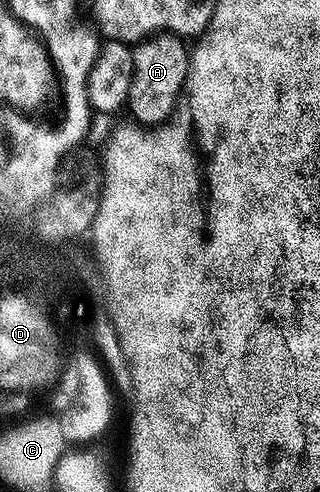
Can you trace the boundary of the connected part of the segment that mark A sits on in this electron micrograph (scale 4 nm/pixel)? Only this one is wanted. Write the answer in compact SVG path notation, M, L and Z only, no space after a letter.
M170 34L152 36L140 41L133 48L133 82L129 86L129 94L125 105L126 111L131 111L130 119L140 126L162 126L175 113L181 97L187 86L187 71L189 70L189 48L182 39Z

